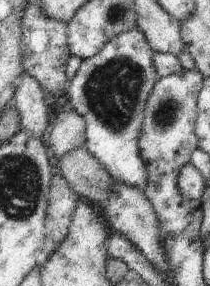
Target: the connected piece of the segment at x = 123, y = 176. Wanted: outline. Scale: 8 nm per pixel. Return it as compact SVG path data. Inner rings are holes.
M136 29L119 33L94 57L83 60L66 93L69 105L85 121L85 144L88 153L111 175L114 181L145 189L147 173L139 155L139 133L143 109L149 91L160 79L153 69L153 49L145 35Z

